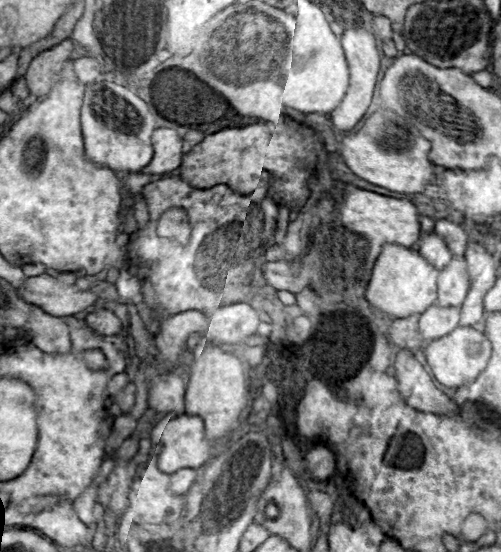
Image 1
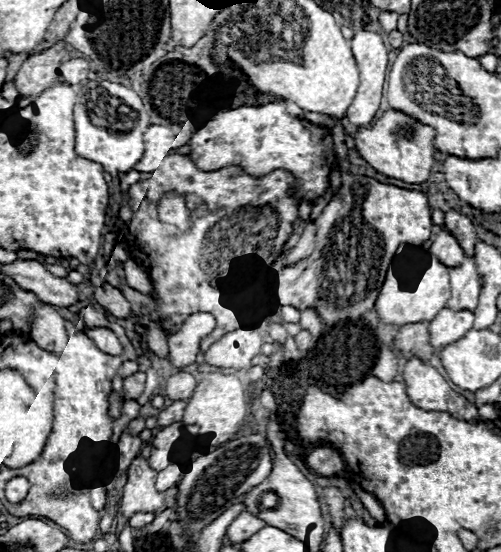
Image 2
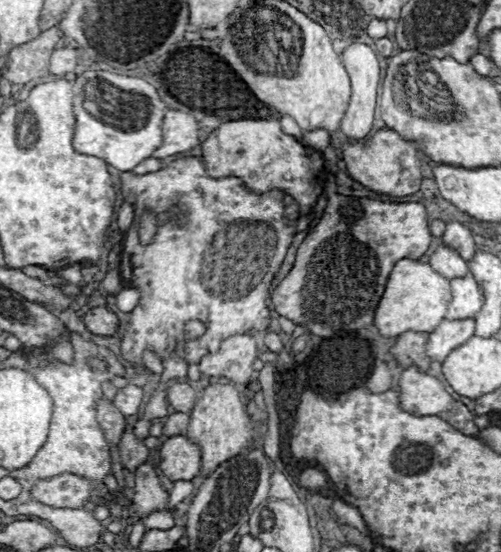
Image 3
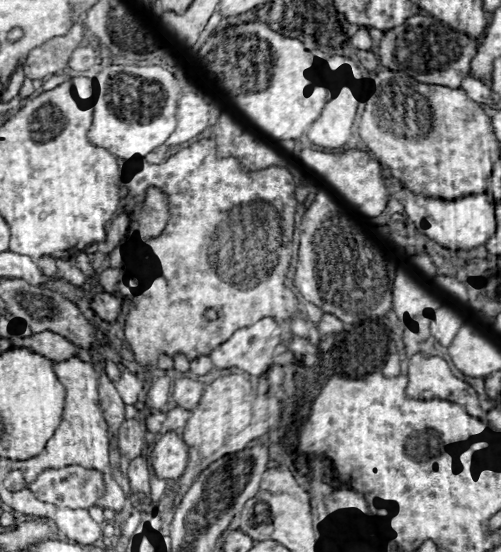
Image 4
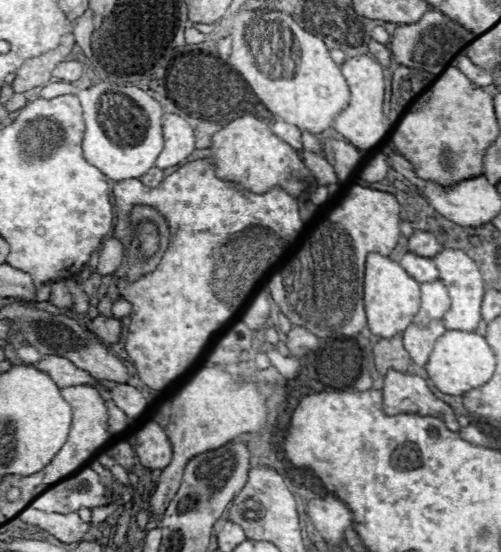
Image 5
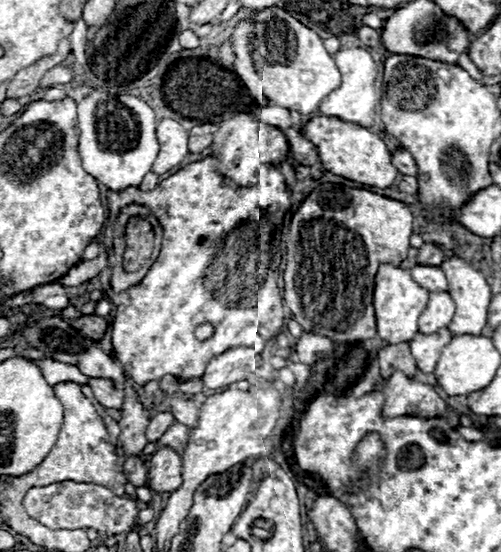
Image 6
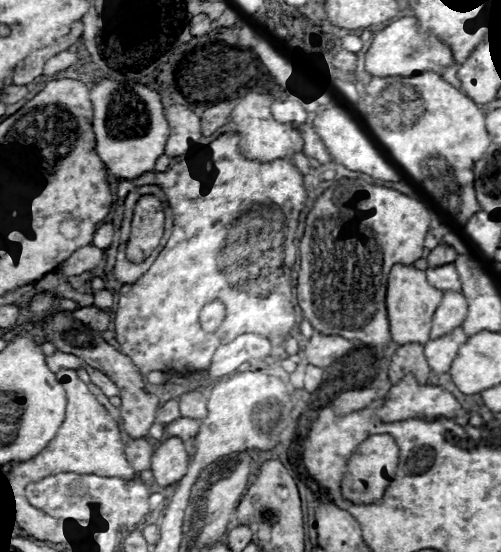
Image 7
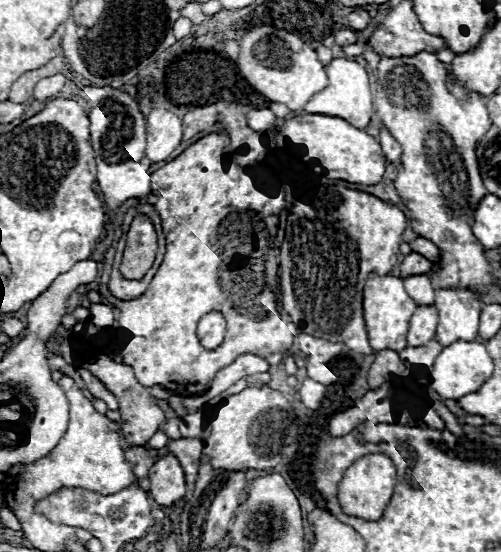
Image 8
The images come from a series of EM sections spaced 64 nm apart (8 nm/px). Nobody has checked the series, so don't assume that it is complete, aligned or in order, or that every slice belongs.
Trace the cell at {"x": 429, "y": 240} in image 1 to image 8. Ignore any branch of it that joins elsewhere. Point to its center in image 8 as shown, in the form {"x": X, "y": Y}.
{"x": 419, "y": 287}

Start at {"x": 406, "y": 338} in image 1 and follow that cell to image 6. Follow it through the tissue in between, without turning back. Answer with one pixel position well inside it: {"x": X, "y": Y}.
{"x": 395, "y": 357}

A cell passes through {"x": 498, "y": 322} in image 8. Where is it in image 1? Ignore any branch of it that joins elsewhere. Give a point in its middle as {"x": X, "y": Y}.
{"x": 500, "y": 295}

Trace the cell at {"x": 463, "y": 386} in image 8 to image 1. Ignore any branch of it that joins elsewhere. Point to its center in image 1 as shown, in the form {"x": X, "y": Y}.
{"x": 463, "y": 355}

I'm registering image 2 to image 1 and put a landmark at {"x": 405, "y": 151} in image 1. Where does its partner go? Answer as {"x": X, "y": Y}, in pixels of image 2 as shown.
{"x": 414, "y": 140}

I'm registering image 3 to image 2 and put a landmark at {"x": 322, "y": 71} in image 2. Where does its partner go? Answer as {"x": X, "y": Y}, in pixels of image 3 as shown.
{"x": 315, "y": 83}

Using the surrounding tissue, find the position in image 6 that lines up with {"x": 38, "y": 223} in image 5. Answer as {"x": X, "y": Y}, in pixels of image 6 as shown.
{"x": 33, "y": 226}

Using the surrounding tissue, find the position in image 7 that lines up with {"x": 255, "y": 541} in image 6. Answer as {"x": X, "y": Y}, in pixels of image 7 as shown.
{"x": 260, "y": 527}

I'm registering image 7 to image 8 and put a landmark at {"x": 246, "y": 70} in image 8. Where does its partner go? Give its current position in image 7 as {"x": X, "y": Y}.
{"x": 270, "y": 63}

